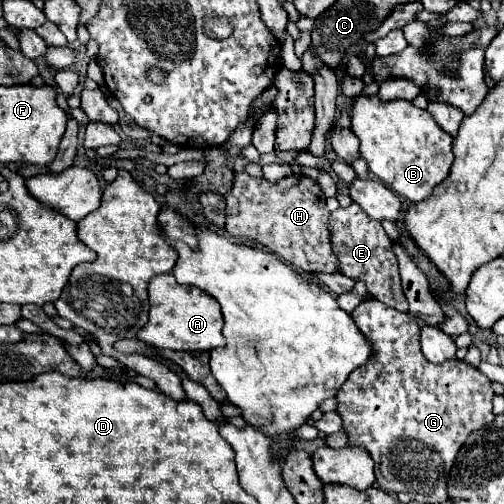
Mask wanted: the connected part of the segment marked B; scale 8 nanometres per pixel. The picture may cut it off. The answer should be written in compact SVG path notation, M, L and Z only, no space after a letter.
M359 95L355 105L353 105L353 117L351 117L351 131L359 137L361 141L361 157L365 157L369 171L379 177L391 191L395 191L399 197L405 197L413 203L423 201L431 195L433 187L439 185L451 167L453 153L451 153L451 137L437 127L433 115L429 111L417 109L413 103L397 99L383 103L379 97L363 97Z

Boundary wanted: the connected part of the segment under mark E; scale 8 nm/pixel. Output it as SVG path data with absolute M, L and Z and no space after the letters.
M355 203L349 207L339 207L329 217L329 233L333 251L339 255L339 271L351 279L361 279L367 285L367 291L381 303L397 309L407 311L407 299L401 291L401 279L397 271L397 257L393 255L393 241L383 231L381 223L369 219Z

